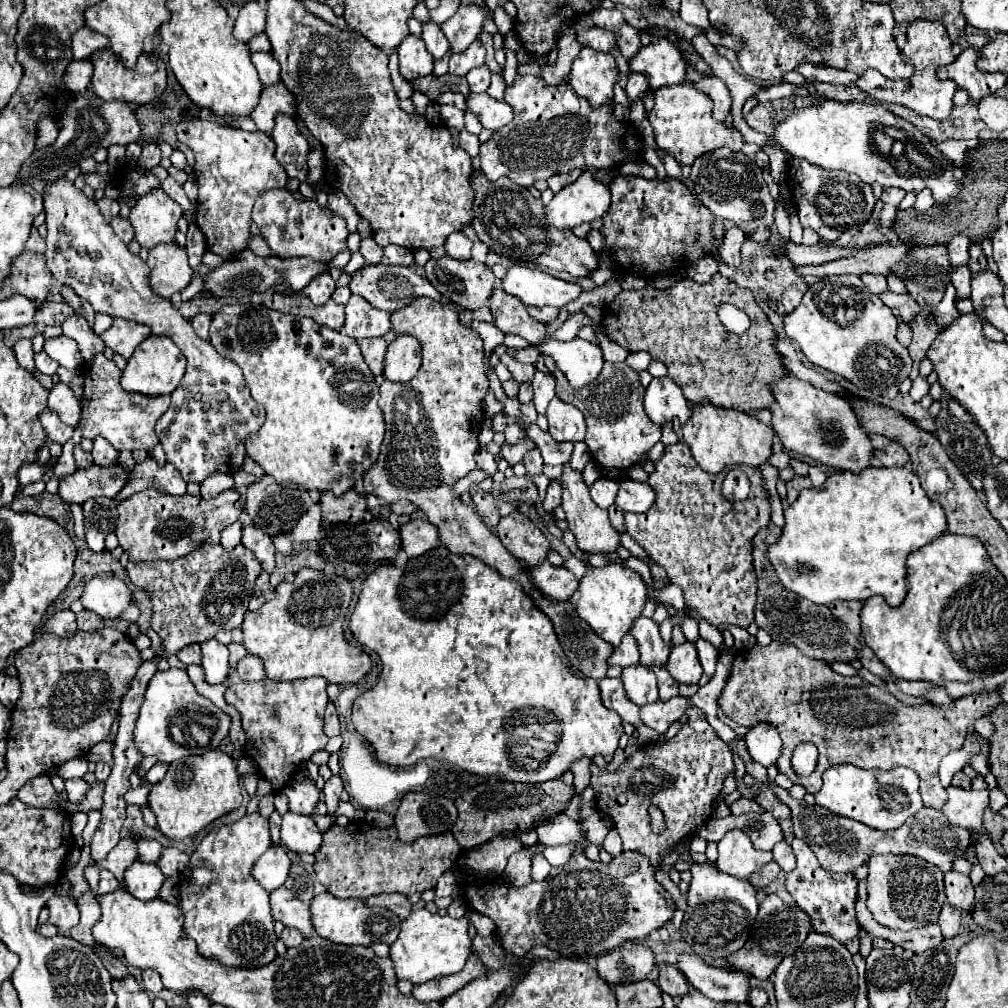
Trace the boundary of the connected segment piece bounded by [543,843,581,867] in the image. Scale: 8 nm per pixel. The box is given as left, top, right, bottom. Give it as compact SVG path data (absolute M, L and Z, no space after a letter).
M571 843L571 845L559 845L559 847L545 847L545 849L543 849L543 855L545 855L545 859L547 859L553 867L561 867L561 865L565 865L565 863L569 861L569 857L571 857L571 853L573 853L575 849L581 849L581 845Z

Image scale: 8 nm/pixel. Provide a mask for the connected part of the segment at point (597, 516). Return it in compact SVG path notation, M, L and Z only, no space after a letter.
M563 465L565 471L563 471L563 477L561 477L561 485L563 485L563 509L567 513L567 521L569 521L569 529L571 533L575 535L575 541L577 541L577 547L583 551L583 553L615 553L621 545L619 541L619 533L613 529L609 517L607 517L607 511L605 509L599 509L591 497L589 497L589 489L587 485L583 483L583 477L579 471L573 471L569 465Z

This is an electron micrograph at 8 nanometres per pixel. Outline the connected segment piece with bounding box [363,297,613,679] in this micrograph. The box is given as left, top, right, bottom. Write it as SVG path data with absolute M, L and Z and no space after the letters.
M419 297L411 305L391 313L393 329L399 333L411 333L423 345L423 363L417 375L407 383L383 381L379 391L379 407L385 415L385 439L381 453L371 469L365 473L363 483L367 493L377 495L385 503L399 499L411 501L426 518L437 525L441 543L459 555L473 555L483 559L491 569L503 577L517 579L533 603L551 619L559 643L579 673L591 679L603 679L607 671L607 657L613 647L601 637L595 637L593 629L585 621L575 617L575 607L569 601L549 601L531 585L527 569L513 557L497 535L493 535L481 517L461 501L461 495L453 493L457 479L473 471L475 453L479 449L477 435L483 425L483 397L489 391L483 367L483 341L481 337L459 323L459 315L443 303L435 303L429 297Z

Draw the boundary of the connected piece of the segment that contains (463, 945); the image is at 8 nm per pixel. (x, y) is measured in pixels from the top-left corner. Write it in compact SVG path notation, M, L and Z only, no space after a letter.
M427 909L413 911L409 919L401 923L401 933L397 941L391 945L391 959L395 965L395 973L399 979L407 979L413 985L453 975L463 969L467 955L471 955L471 937L467 935L467 919L453 919L449 915L441 917L437 913L429 913Z

